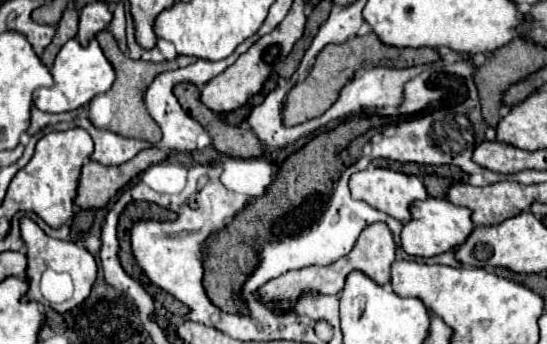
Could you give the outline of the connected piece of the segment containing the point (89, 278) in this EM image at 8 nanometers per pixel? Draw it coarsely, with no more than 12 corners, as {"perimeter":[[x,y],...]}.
{"perimeter":[[29,217],[21,219],[27,247],[29,301],[41,301],[45,269],[69,271],[71,307],[83,303],[97,279],[93,255],[57,241]]}

